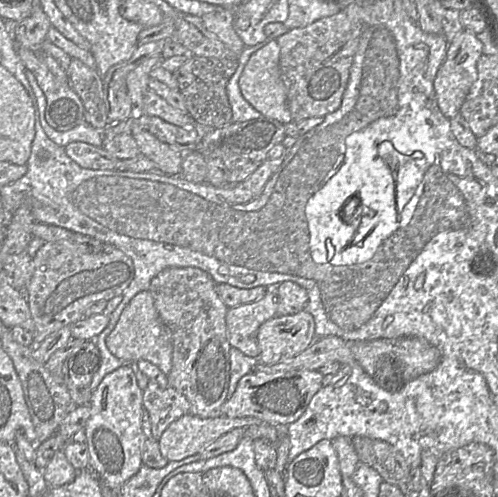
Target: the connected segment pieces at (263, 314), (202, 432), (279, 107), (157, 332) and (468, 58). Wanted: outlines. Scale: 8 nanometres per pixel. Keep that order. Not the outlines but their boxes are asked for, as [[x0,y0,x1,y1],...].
[[226,288,278,358],[159,414,266,461],[239,39,292,124],[105,291,172,375],[434,28,482,119]]

